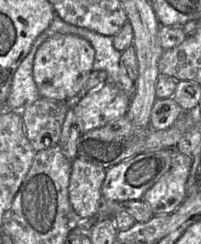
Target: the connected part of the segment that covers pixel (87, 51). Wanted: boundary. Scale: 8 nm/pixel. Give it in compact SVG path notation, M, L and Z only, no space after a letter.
M55 34L37 49L33 77L42 97L73 102L83 94L83 88L93 69L95 49L85 38L73 34Z

